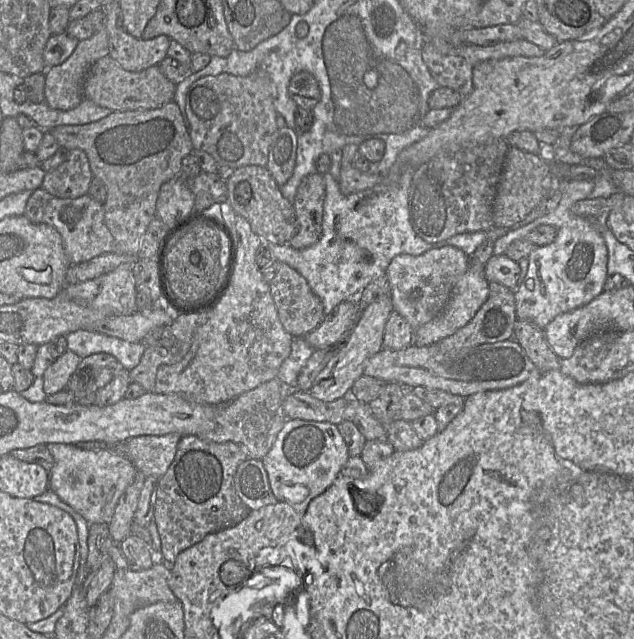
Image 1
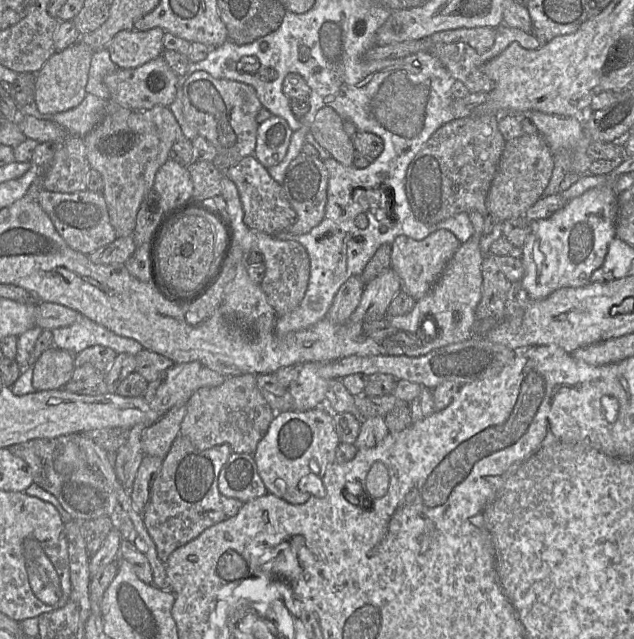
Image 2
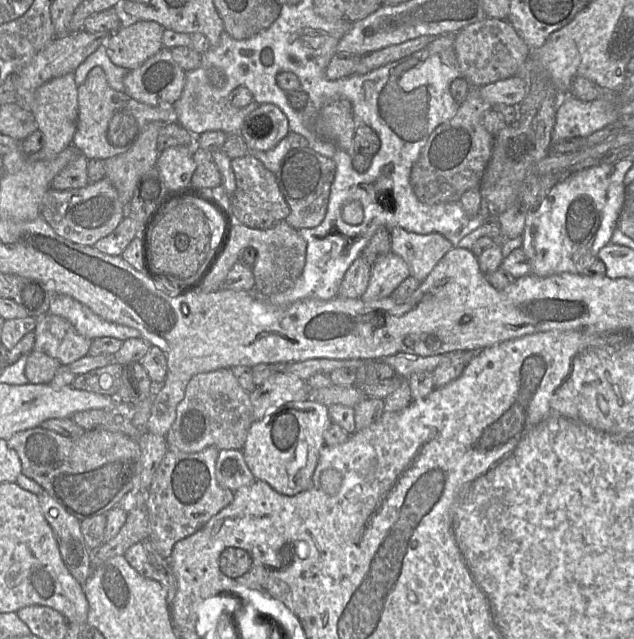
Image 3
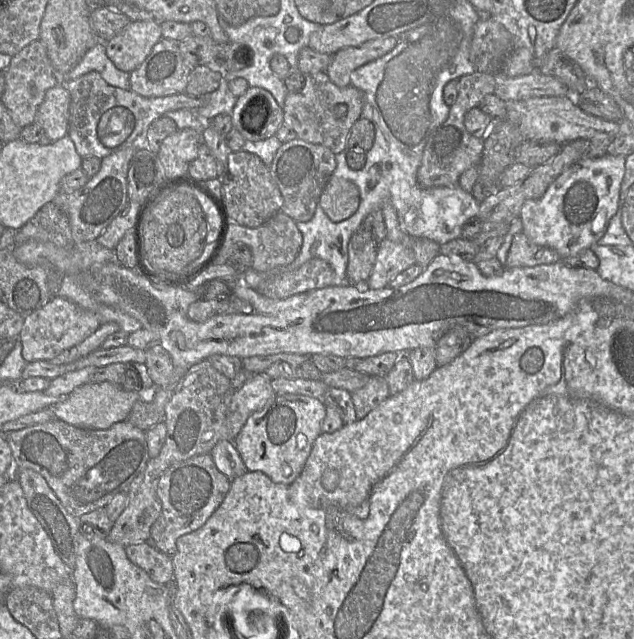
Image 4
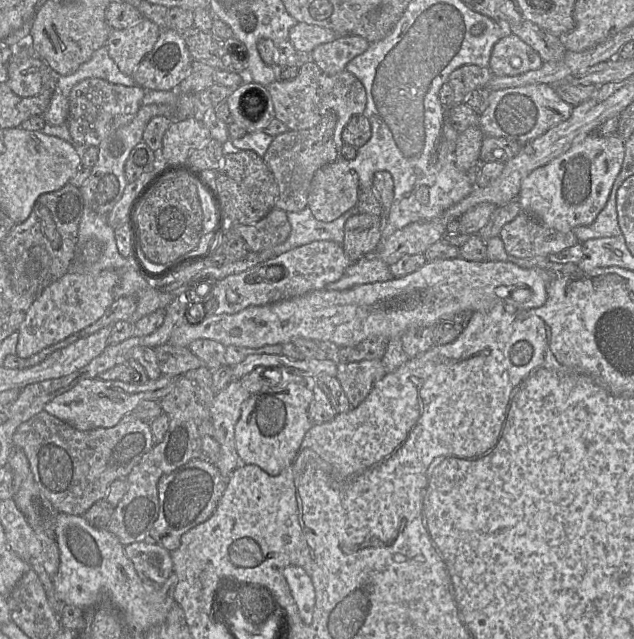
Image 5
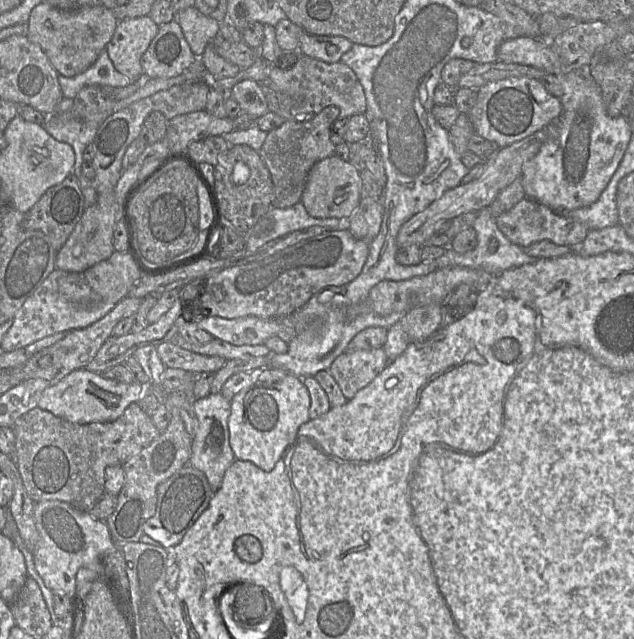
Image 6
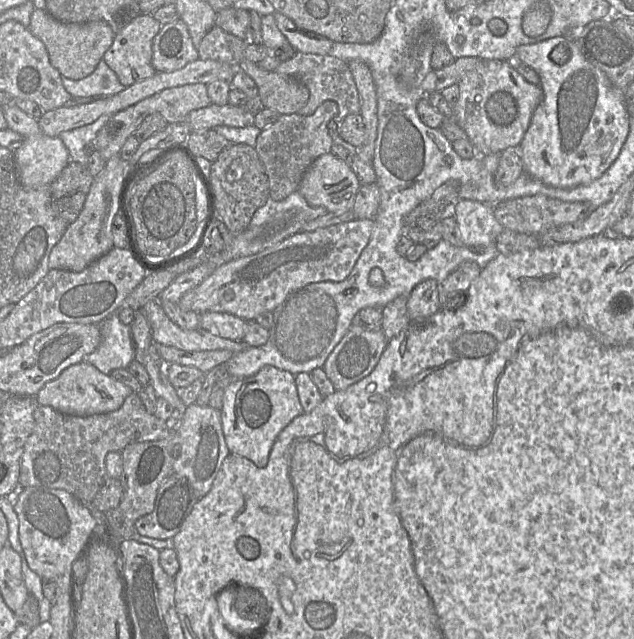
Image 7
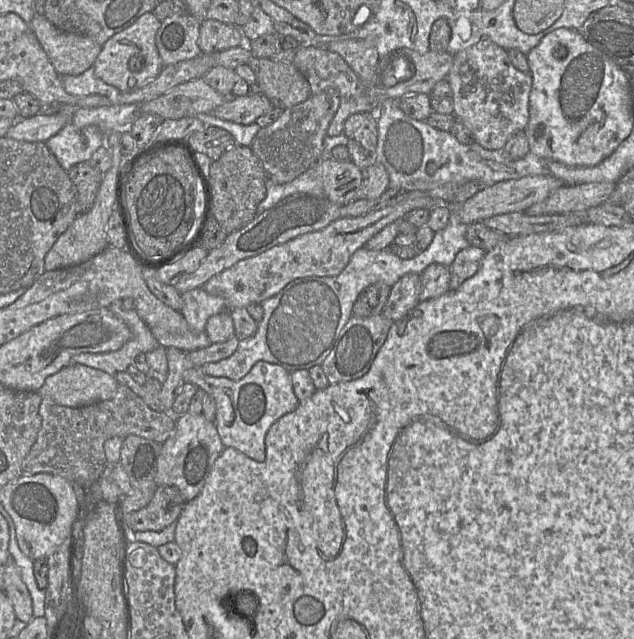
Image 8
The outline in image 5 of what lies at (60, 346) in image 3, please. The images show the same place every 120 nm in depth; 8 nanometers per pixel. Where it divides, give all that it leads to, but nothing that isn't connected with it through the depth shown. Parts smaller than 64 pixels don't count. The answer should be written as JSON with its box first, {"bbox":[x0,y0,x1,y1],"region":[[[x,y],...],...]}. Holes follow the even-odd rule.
{"bbox":[16,270,119,359],"region":[[[104,270],[96,276],[67,272],[51,282],[33,301],[17,331],[16,355],[27,359],[95,323],[115,301],[113,293],[119,280],[117,271]]]}

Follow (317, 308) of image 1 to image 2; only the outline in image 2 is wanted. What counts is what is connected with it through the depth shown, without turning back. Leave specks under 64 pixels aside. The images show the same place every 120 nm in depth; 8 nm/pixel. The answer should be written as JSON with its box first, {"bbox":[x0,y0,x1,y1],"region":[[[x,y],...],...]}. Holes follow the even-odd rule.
{"bbox":[254,233,310,317],"region":[[[254,233],[254,247],[263,253],[265,276],[260,283],[277,317],[295,310],[303,300],[309,281],[310,260],[305,248],[293,240],[280,240],[275,235]]]}

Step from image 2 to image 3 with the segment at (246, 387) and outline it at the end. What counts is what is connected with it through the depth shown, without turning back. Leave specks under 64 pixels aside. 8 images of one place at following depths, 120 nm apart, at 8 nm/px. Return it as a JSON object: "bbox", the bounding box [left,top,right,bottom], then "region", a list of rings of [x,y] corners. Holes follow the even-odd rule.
{"bbox":[165,369,254,453],"region":[[[219,369],[191,378],[184,398],[177,406],[175,421],[165,438],[169,448],[185,453],[197,453],[211,446],[219,450],[242,451],[254,421],[249,392],[240,386],[230,369]]]}

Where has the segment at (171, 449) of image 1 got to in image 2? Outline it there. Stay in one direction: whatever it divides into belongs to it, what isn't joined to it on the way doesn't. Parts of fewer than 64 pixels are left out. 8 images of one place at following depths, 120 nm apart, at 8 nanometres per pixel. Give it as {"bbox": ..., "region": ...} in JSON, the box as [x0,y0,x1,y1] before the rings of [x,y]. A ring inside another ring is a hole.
{"bbox":[141,405,186,458],"region":[[[186,405],[175,406],[144,429],[141,443],[145,455],[165,458],[180,433],[185,413]]]}

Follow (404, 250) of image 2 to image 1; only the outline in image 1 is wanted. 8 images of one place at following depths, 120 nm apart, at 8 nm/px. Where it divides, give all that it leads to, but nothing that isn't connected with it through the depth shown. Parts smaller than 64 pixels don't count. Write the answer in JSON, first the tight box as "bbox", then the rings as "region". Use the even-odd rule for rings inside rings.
{"bbox":[387,244,470,330],"region":[[[447,244],[433,245],[431,249],[418,256],[409,254],[396,256],[387,269],[394,311],[416,330],[443,311],[455,285],[469,266],[470,257],[461,249]]]}

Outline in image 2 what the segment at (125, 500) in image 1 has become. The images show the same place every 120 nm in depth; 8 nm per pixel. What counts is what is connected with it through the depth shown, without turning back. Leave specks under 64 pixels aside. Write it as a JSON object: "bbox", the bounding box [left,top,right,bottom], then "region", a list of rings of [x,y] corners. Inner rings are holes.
{"bbox":[114,423,146,491],"region":[[[144,423],[136,424],[130,428],[129,437],[114,455],[114,468],[117,478],[127,491],[130,491],[138,468],[144,457],[141,436],[146,427]]]}

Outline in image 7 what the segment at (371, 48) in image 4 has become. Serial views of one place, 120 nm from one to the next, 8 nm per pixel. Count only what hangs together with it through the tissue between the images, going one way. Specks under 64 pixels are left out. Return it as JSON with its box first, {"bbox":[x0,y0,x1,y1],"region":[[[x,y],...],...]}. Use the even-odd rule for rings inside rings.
{"bbox":[272,11,334,55],"region":[[[275,11],[272,15],[281,33],[297,52],[318,55],[330,54],[334,43],[332,40],[298,28],[290,19],[278,11]]]}

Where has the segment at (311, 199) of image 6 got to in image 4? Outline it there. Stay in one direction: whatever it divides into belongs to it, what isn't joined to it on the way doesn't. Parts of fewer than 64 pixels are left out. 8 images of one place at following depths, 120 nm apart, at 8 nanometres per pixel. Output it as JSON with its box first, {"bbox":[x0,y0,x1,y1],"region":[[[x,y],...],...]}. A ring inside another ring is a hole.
{"bbox":[318,175,360,223],"region":[[[332,175],[320,196],[318,205],[332,222],[338,223],[353,216],[359,204],[360,195],[357,186],[349,180]]]}

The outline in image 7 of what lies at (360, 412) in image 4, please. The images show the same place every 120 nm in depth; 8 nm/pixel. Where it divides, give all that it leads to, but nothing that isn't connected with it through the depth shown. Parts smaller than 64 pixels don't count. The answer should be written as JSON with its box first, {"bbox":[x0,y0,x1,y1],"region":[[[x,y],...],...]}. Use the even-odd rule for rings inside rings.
{"bbox":[323,325,387,390],"region":[[[351,325],[323,366],[334,388],[345,390],[368,376],[377,365],[386,345],[387,339],[382,329],[364,330]]]}

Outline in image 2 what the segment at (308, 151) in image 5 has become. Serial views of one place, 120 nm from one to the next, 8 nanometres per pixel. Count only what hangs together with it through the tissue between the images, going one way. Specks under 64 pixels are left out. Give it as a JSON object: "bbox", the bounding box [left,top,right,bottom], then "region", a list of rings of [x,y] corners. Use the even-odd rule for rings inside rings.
{"bbox":[281,153,328,235],"region":[[[300,153],[288,166],[281,184],[285,196],[297,214],[295,223],[285,232],[294,235],[309,233],[325,216],[327,203],[328,172],[323,160]]]}

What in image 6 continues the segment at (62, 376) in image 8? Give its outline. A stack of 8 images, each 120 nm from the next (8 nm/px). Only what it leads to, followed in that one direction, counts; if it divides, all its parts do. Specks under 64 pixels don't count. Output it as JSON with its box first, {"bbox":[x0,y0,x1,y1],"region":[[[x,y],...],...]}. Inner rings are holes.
{"bbox":[37,368,146,424],"region":[[[82,368],[46,388],[37,407],[74,424],[107,423],[117,420],[130,404],[142,399],[145,391],[146,385],[141,383],[117,382]]]}

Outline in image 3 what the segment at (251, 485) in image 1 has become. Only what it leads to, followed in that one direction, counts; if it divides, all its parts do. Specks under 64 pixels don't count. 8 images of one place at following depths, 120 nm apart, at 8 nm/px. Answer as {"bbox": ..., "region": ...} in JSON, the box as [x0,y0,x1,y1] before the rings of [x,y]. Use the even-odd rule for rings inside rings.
{"bbox":[216,449,256,492],"region":[[[222,449],[216,462],[216,478],[219,484],[235,492],[252,484],[256,478],[249,469],[241,450]]]}

